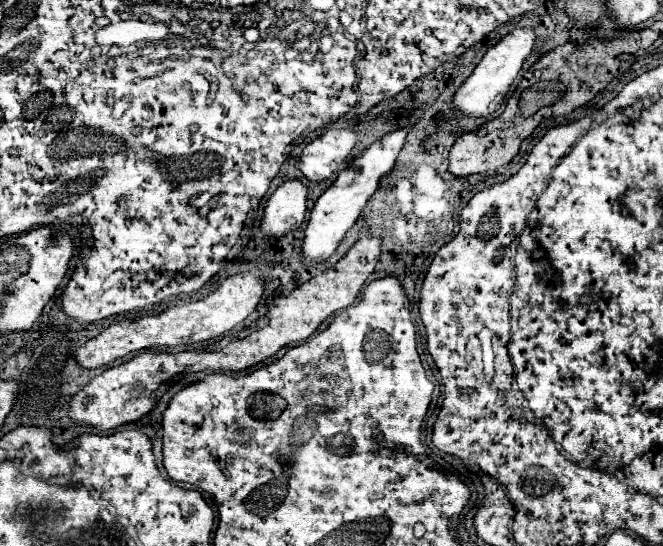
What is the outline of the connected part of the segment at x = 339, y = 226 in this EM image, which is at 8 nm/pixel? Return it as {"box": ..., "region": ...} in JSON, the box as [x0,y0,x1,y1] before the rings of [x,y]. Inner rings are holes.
{"box":[304,126,408,260],"region":[[[408,126],[398,128],[394,132],[388,132],[382,136],[382,140],[370,144],[366,150],[362,150],[350,164],[348,168],[344,168],[338,178],[332,182],[332,186],[316,200],[312,212],[310,212],[310,220],[308,220],[308,228],[304,232],[304,254],[310,260],[326,260],[340,244],[340,240],[344,238],[344,234],[354,226],[354,222],[358,220],[362,208],[366,206],[368,198],[376,192],[378,182],[382,176],[390,174],[394,168],[394,162],[404,146],[406,134],[408,134]]]}

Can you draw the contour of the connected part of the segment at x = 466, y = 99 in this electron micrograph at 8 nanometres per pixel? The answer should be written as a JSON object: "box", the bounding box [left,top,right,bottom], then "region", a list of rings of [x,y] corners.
{"box":[452,26,536,116],"region":[[[532,26],[530,28],[514,28],[496,46],[488,48],[484,58],[474,68],[474,72],[466,78],[466,82],[456,92],[452,106],[458,112],[462,112],[464,116],[490,116],[496,110],[500,110],[500,106],[504,104],[506,94],[510,92],[510,86],[512,86],[514,78],[518,76],[522,64],[530,56],[530,52],[534,48],[534,42],[536,42],[536,34],[534,34]]]}

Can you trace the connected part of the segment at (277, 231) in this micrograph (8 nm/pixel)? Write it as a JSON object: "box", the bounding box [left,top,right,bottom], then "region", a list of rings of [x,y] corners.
{"box":[262,180,308,238],"region":[[[286,180],[268,198],[262,218],[262,232],[270,238],[280,238],[298,230],[306,216],[308,188],[300,180]]]}

